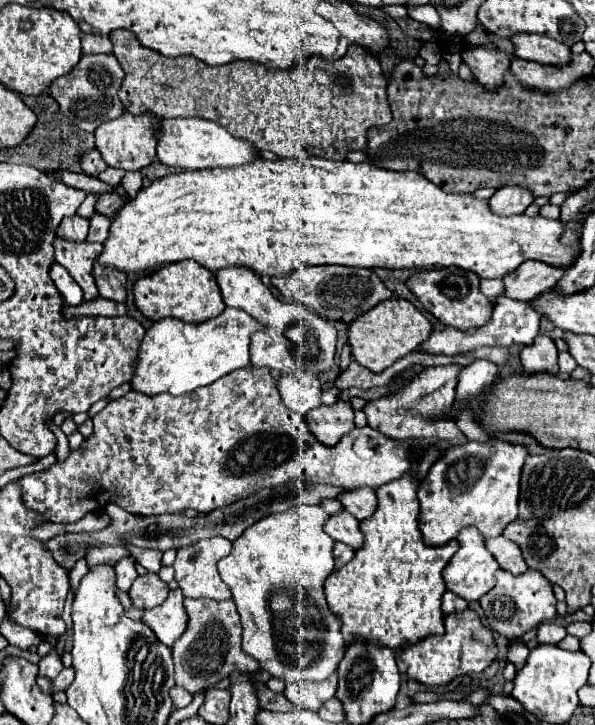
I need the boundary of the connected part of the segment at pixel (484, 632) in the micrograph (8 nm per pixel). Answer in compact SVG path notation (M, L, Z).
M474 610L446 614L444 628L446 628L446 632L442 636L434 634L430 638L422 638L416 644L406 644L400 650L400 660L408 666L406 674L410 678L414 678L426 686L448 684L456 676L470 674L470 672L482 672L498 656L490 628L486 628L480 622L480 616Z

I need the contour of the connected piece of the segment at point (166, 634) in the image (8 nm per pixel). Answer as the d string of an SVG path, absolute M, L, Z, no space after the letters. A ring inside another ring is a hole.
M174 590L168 594L164 604L146 610L142 622L148 624L160 642L172 646L180 634L184 634L188 626L188 614L184 610L184 594L182 590Z

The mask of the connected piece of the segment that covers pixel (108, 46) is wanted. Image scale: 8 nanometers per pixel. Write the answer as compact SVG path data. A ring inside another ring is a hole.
M82 34L82 52L84 54L106 54L106 52L112 52L112 42L108 36Z

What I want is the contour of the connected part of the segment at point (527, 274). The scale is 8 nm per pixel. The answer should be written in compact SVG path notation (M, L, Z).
M526 260L512 274L504 276L506 294L516 300L532 300L536 294L542 294L552 284L556 284L566 274L566 268L548 266L546 262Z

